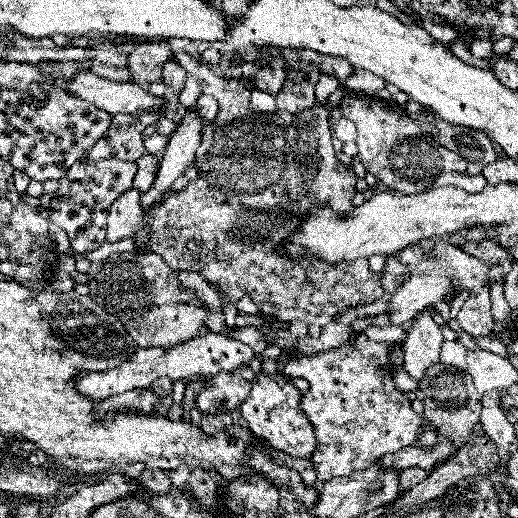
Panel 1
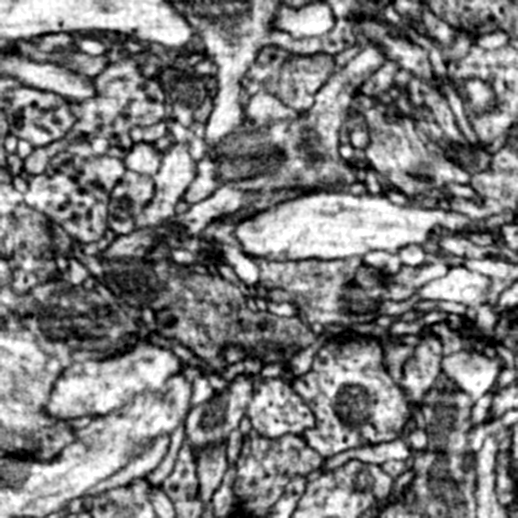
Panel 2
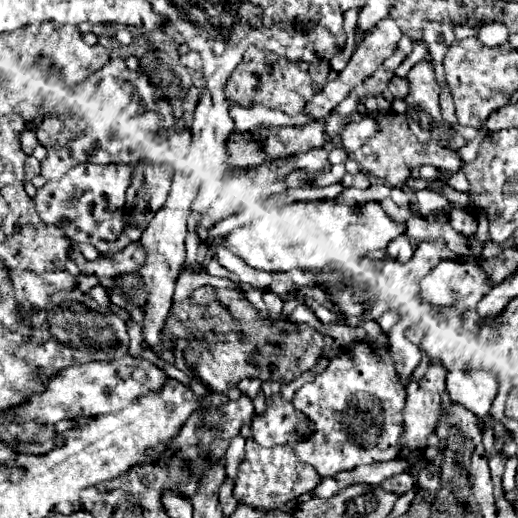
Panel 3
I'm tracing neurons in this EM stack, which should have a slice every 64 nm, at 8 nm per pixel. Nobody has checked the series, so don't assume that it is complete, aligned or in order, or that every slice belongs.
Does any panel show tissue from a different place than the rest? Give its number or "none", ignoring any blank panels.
none

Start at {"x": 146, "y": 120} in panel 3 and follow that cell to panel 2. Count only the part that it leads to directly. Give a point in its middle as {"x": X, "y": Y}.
{"x": 147, "y": 134}

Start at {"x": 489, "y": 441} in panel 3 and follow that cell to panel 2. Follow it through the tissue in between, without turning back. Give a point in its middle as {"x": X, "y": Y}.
{"x": 480, "y": 412}

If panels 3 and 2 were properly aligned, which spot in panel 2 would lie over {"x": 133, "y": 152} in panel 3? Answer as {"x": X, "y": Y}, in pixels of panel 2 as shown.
{"x": 118, "y": 151}

